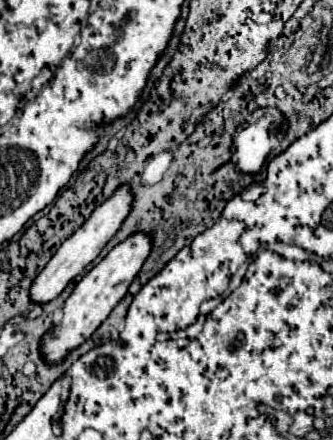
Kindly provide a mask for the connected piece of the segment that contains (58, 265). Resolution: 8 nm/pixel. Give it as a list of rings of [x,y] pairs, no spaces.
[[[128,187],[116,189],[116,193],[114,193],[106,203],[102,203],[102,205],[92,213],[92,217],[60,245],[60,249],[52,255],[52,259],[50,259],[48,265],[40,271],[40,275],[36,275],[36,279],[34,279],[32,287],[30,287],[30,301],[32,301],[34,305],[44,305],[44,303],[56,299],[56,297],[68,287],[70,281],[74,281],[78,275],[82,275],[82,273],[86,271],[86,267],[100,255],[100,251],[104,249],[104,245],[106,245],[106,243],[114,237],[114,233],[120,229],[122,221],[124,221],[126,215],[130,213],[130,207],[132,207],[130,189],[128,189]]]

